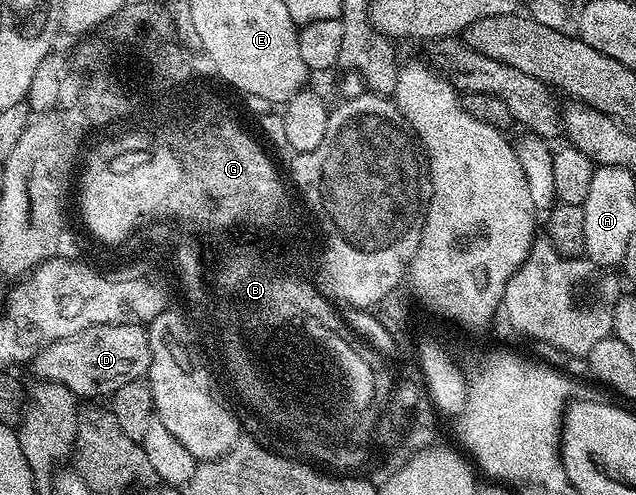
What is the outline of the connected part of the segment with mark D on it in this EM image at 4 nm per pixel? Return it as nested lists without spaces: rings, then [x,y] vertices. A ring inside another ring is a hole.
[[[141,322],[101,323],[84,329],[67,339],[47,343],[32,360],[39,380],[63,383],[77,397],[94,399],[97,395],[113,396],[120,385],[141,379],[149,372],[152,360],[152,335]]]

